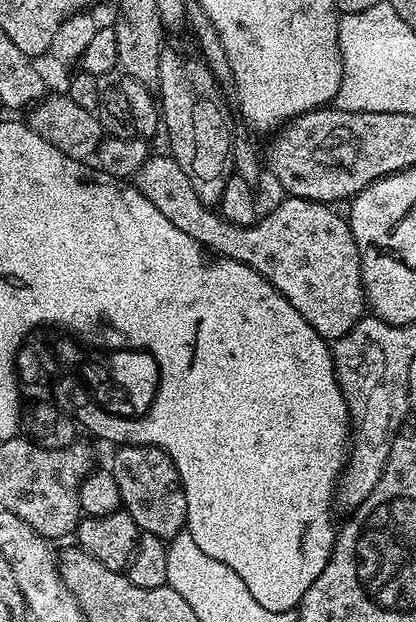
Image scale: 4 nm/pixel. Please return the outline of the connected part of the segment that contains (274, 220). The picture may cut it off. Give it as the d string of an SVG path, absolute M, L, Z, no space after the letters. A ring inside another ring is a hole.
M170 155L163 157L148 156L147 162L144 163L134 175L133 184L139 193L173 223L189 239L193 239L198 245L203 246L204 250L212 254L228 257L234 261L245 263L253 267L253 271L260 273L270 285L317 331L317 335L324 337L328 343L333 343L341 335L345 335L355 326L357 322L365 316L365 298L363 296L363 280L361 279L361 259L359 258L359 248L353 239L348 218L338 213L338 208L321 201L310 201L300 197L282 198L276 209L271 209L262 214L258 221L251 225L234 225L229 223L220 215L212 206L201 203L197 199L197 193L189 184L189 178L181 167Z

